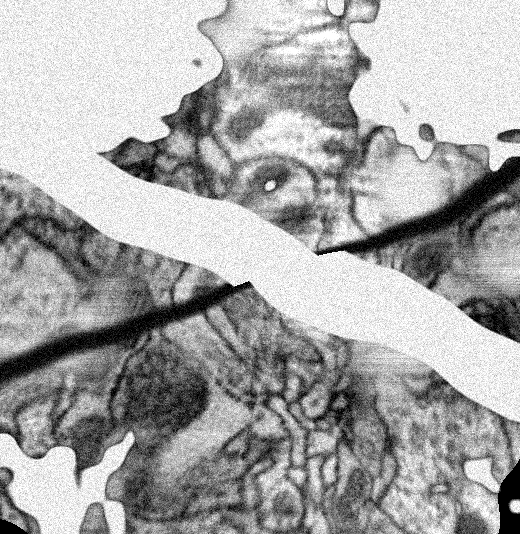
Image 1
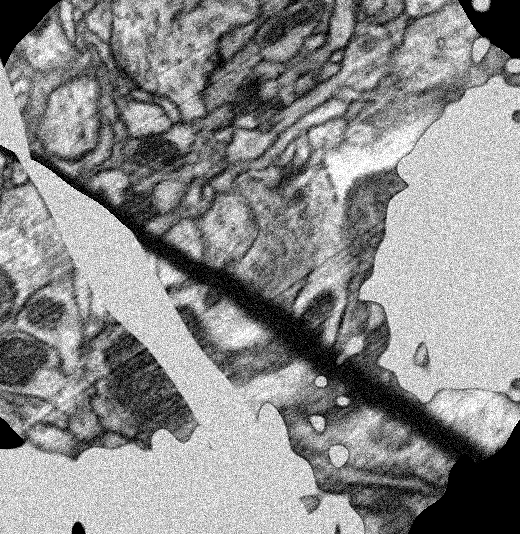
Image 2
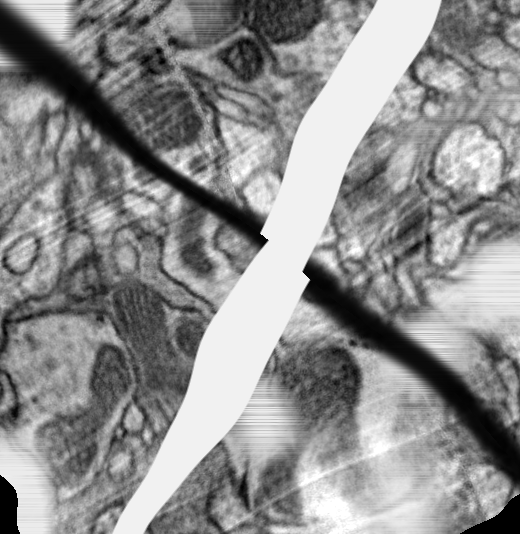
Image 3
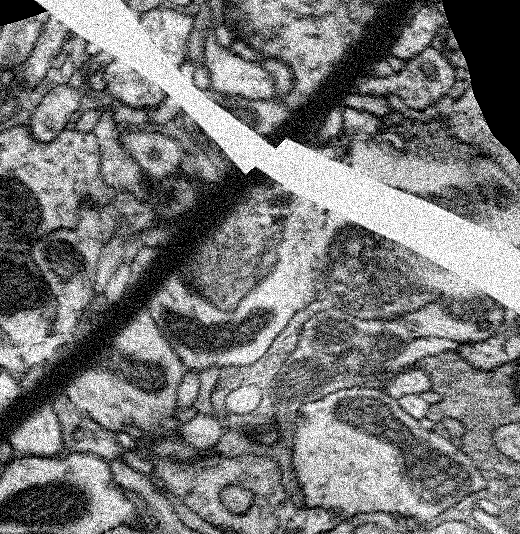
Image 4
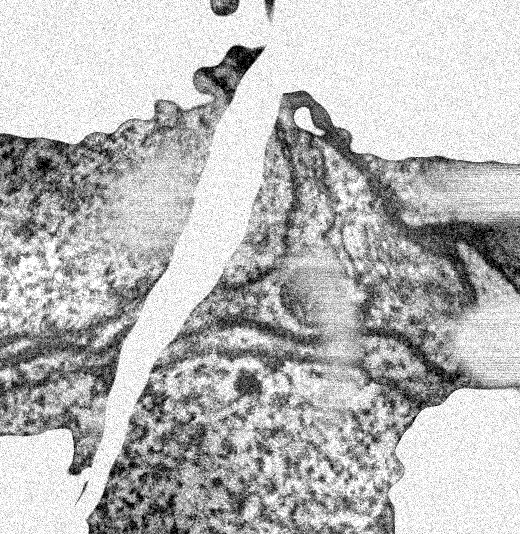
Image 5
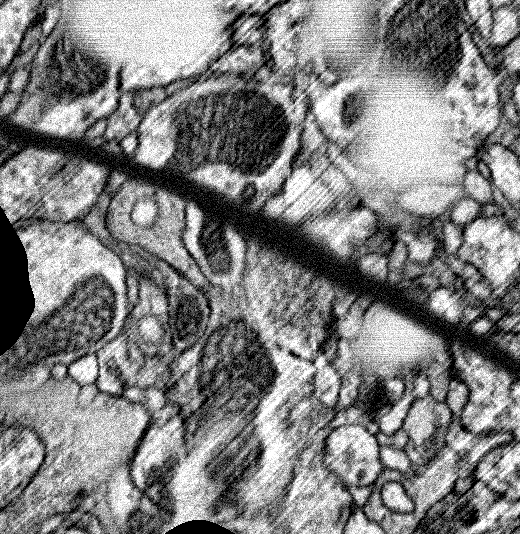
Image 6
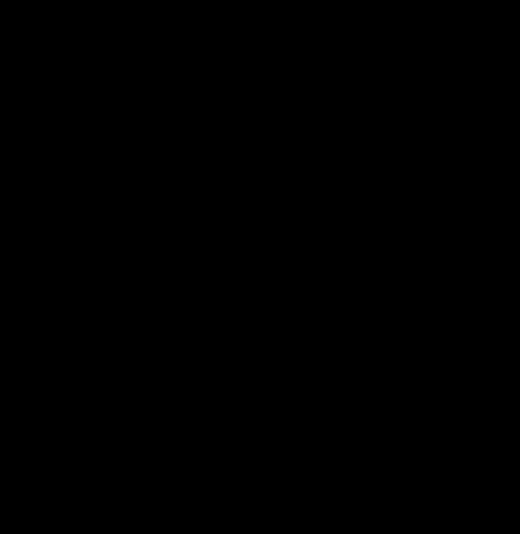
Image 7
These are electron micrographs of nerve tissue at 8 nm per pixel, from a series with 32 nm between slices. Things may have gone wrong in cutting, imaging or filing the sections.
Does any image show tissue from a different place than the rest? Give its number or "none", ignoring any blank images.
5

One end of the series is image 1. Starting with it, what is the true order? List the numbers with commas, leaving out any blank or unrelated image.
1, 3, 4, 2, 6

